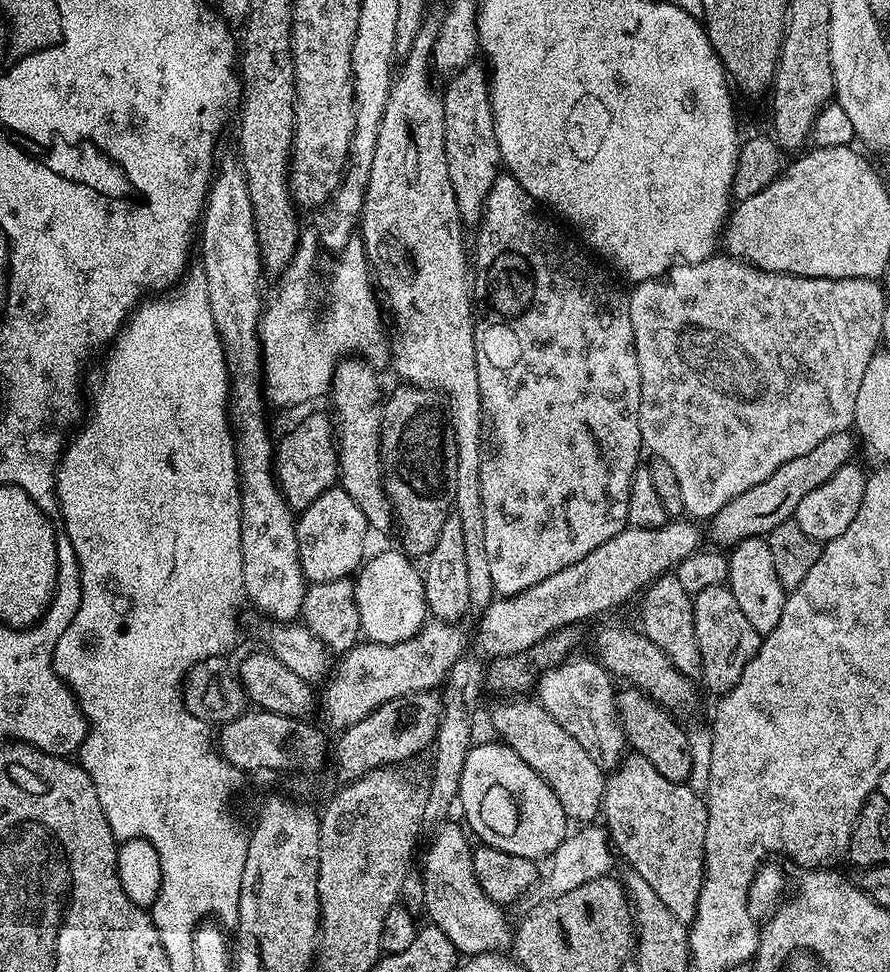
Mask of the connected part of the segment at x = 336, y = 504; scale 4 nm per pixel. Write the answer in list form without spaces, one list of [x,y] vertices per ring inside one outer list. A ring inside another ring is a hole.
[[[337,486],[318,494],[318,498],[299,513],[296,526],[301,568],[308,582],[321,584],[345,579],[365,563],[364,543],[368,540],[370,529],[366,514],[362,514],[362,506],[358,506],[355,495],[349,489],[347,492],[343,486]]]

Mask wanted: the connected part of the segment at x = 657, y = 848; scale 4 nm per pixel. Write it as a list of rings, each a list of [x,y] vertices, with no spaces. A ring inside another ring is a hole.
[[[636,756],[636,764],[621,763],[607,777],[604,786],[604,806],[602,820],[608,829],[611,841],[617,853],[624,855],[624,860],[641,876],[643,883],[662,902],[666,902],[670,914],[674,918],[691,922],[698,910],[698,894],[704,881],[704,843],[706,842],[706,822],[708,821],[708,805],[701,793],[688,787],[687,783],[670,782],[670,778],[662,778],[646,758]]]

